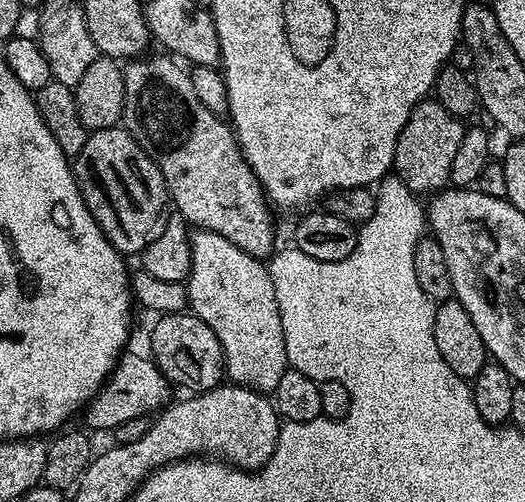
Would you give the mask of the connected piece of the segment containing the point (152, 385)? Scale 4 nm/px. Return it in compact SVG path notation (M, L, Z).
M126 353L115 363L114 370L85 408L84 416L86 415L86 423L91 427L89 428L91 432L102 430L106 430L107 433L113 432L116 427L124 426L126 422L134 418L150 417L161 412L171 402L172 384L170 380L165 379L153 358L143 355Z

